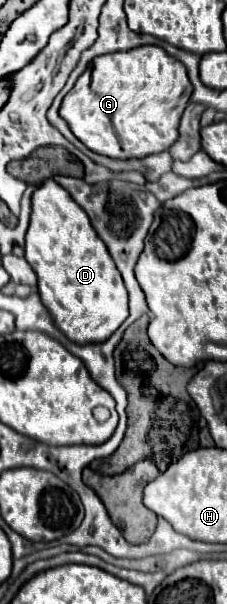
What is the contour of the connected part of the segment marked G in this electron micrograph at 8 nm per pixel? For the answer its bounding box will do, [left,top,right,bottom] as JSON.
[60,46,192,158]

